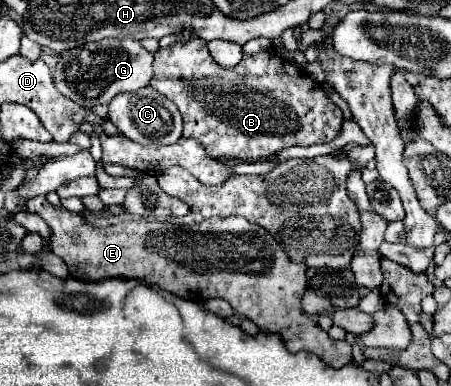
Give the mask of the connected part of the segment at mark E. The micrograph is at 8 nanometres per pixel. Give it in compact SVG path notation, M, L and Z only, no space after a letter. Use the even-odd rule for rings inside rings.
M44 195L24 205L28 211L44 217L52 227L50 249L64 259L74 279L140 279L182 299L204 301L220 297L226 299L236 313L254 321L260 331L278 333L292 353L314 353L334 369L352 361L350 345L330 339L328 333L302 311L300 301L306 291L308 267L290 261L264 227L244 217L210 217L196 225L178 227L160 221L124 221L112 227L94 227L80 213L50 205Z

